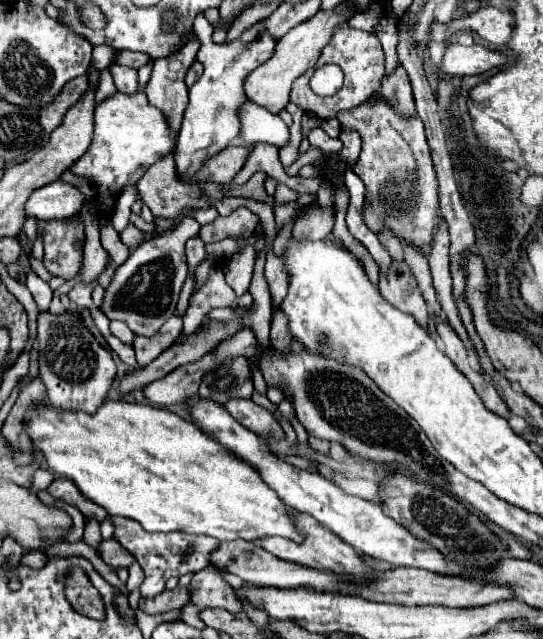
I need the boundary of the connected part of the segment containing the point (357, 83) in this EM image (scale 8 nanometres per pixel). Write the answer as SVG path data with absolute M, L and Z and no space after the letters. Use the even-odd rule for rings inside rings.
M347 24L339 26L337 32L333 34L333 38L329 40L329 44L323 48L319 60L317 60L317 66L307 70L301 78L297 78L293 82L293 88L291 88L291 102L295 102L299 108L303 108L305 112L311 112L311 114L317 114L317 118L335 118L337 112L343 112L343 110L353 110L357 108L359 104L363 104L375 90L381 88L381 76L385 74L385 54L381 50L381 42L377 40L375 34L367 34L367 32L361 32L361 30L353 30L349 28ZM323 64L337 64L341 66L343 74L345 74L345 82L343 82L343 88L333 94L333 96L317 96L311 88L309 88L309 78L313 76L313 72L323 66Z

